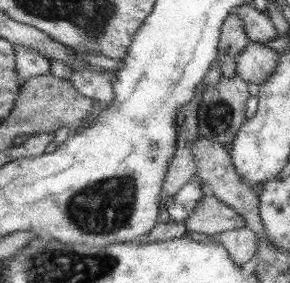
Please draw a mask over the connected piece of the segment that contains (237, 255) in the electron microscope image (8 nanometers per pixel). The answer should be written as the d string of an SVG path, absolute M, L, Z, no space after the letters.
M244 226L220 233L219 242L230 251L232 261L242 265L250 262L250 258L258 253L260 235L254 229Z

